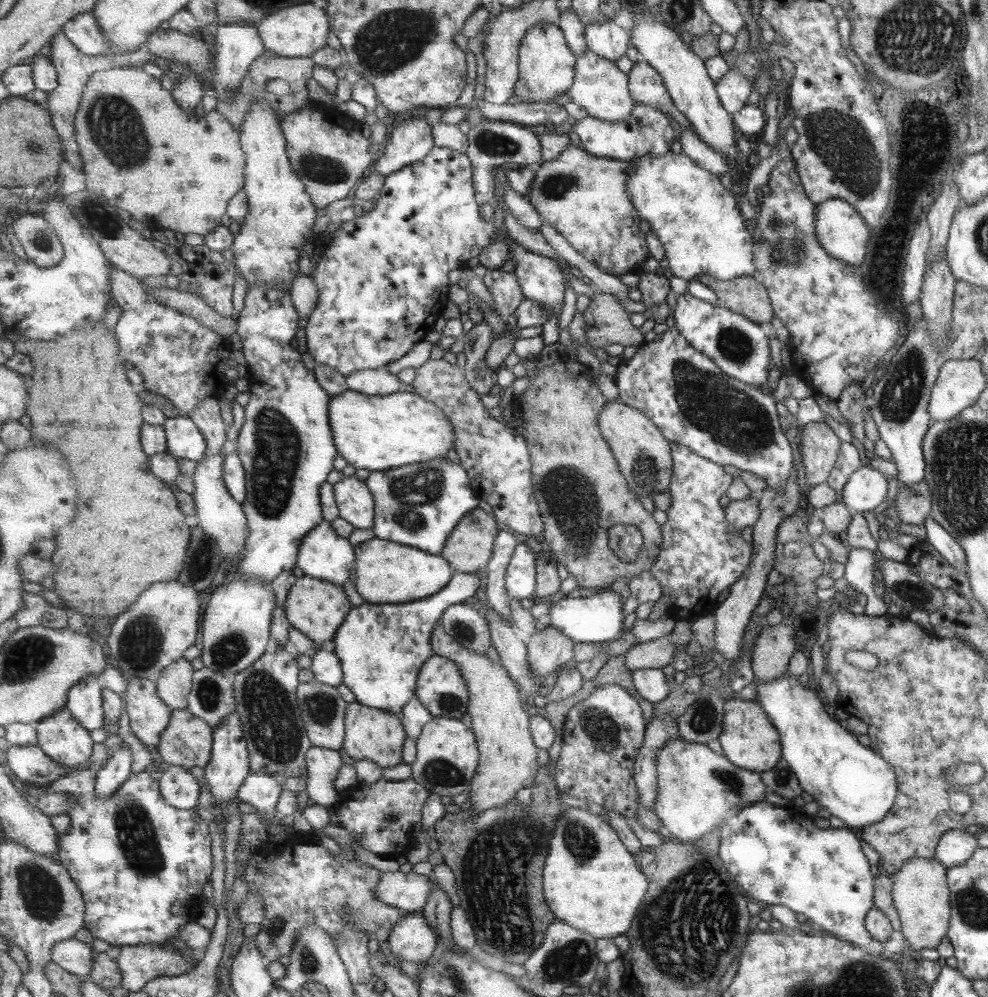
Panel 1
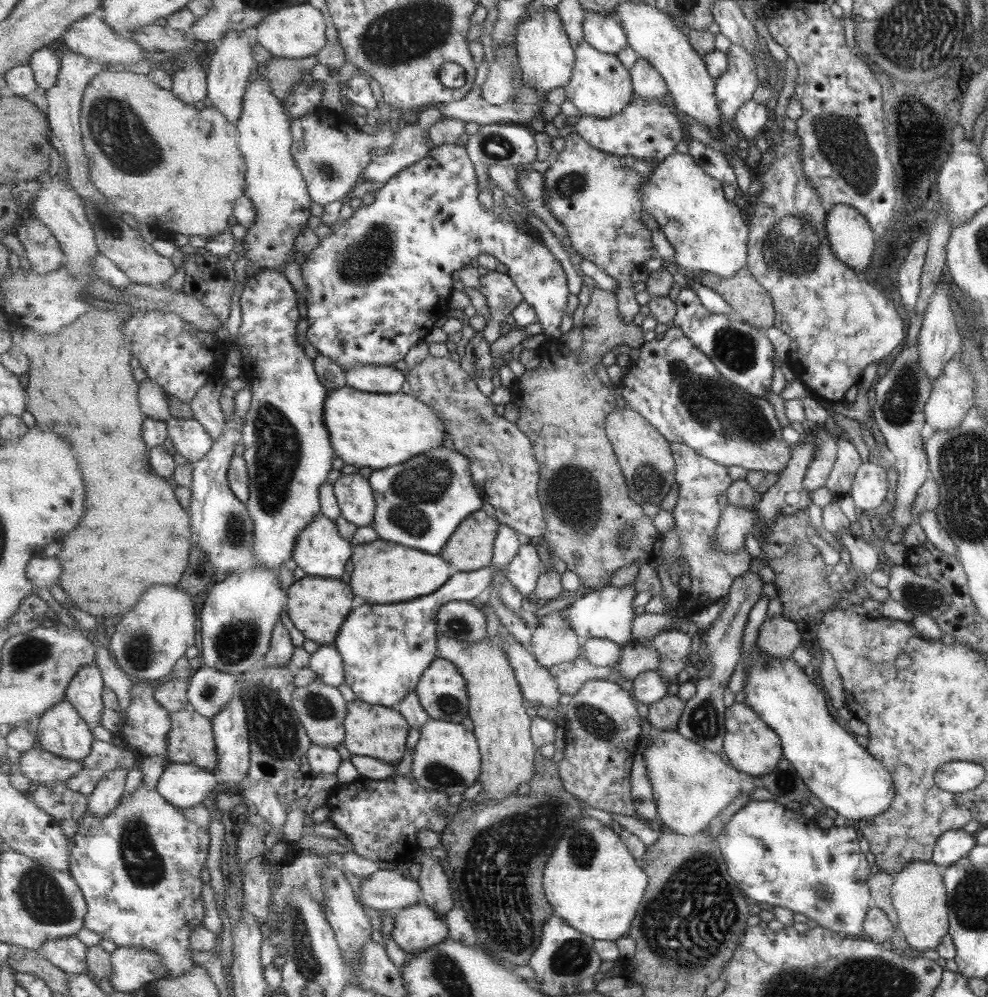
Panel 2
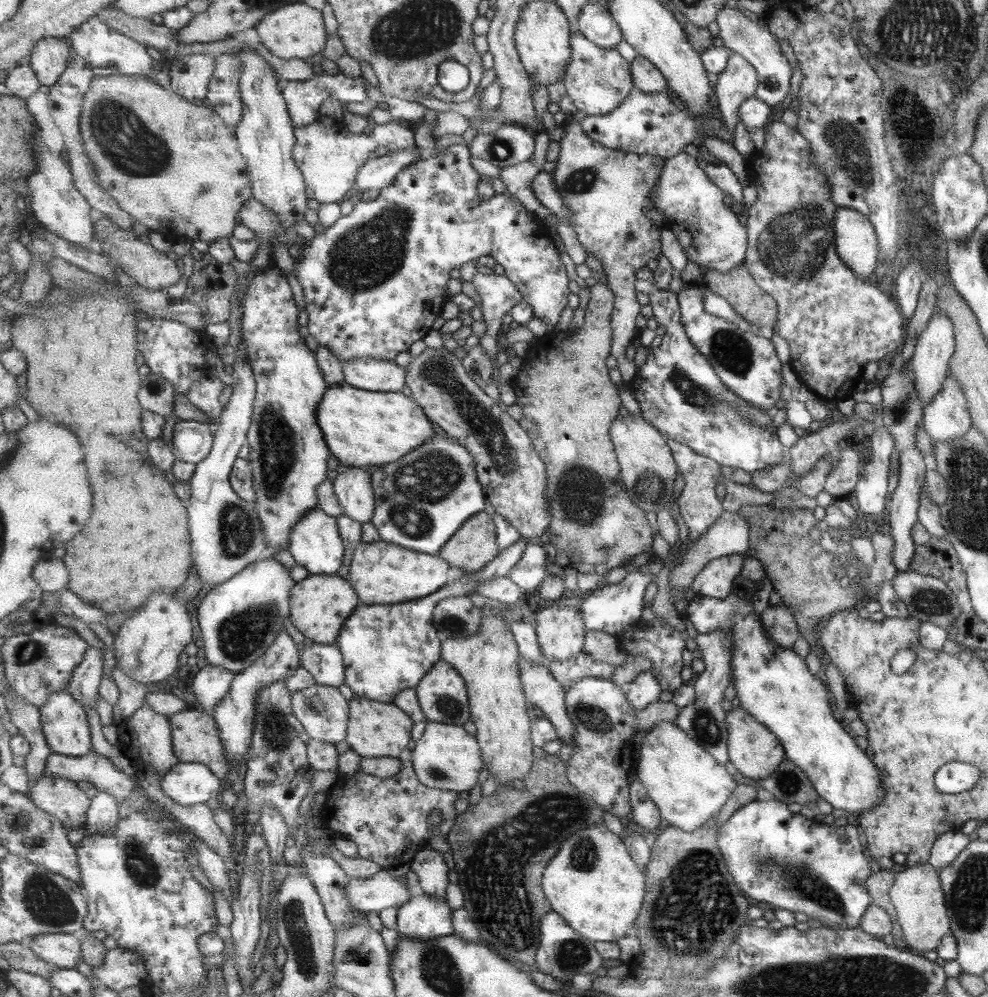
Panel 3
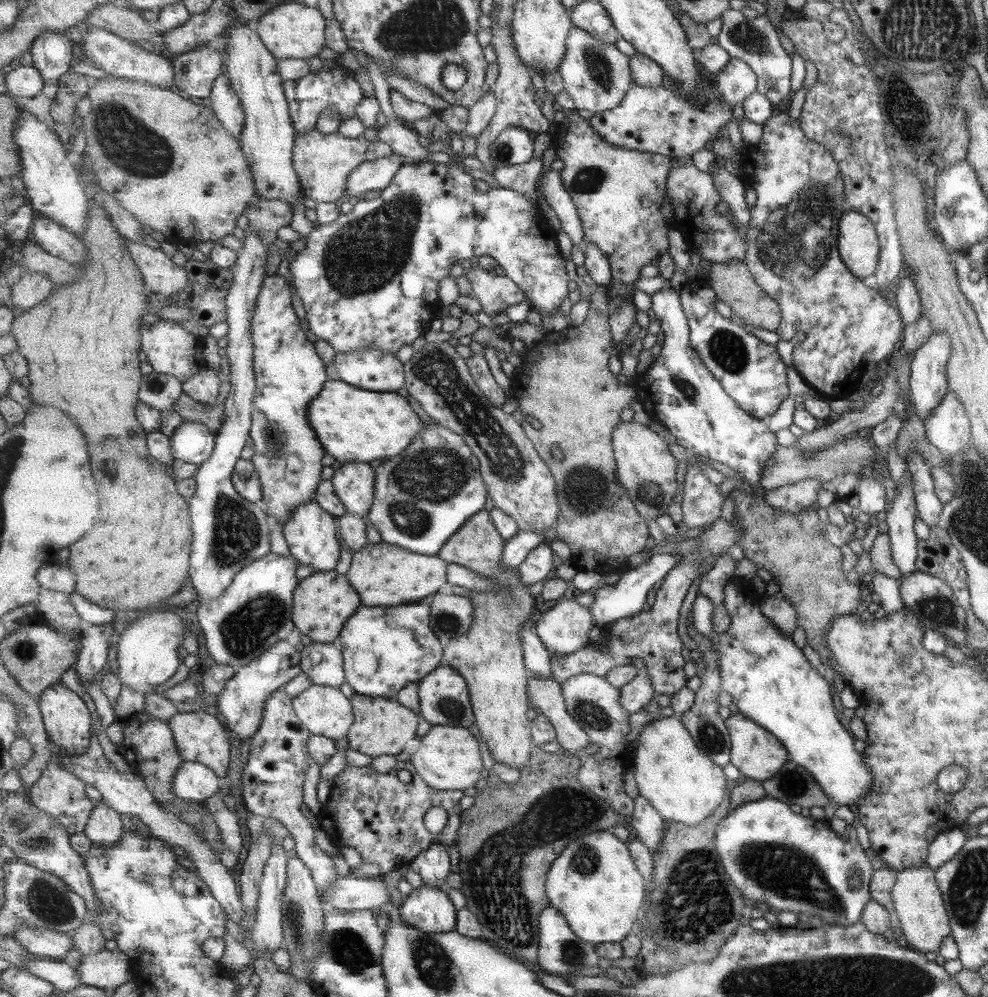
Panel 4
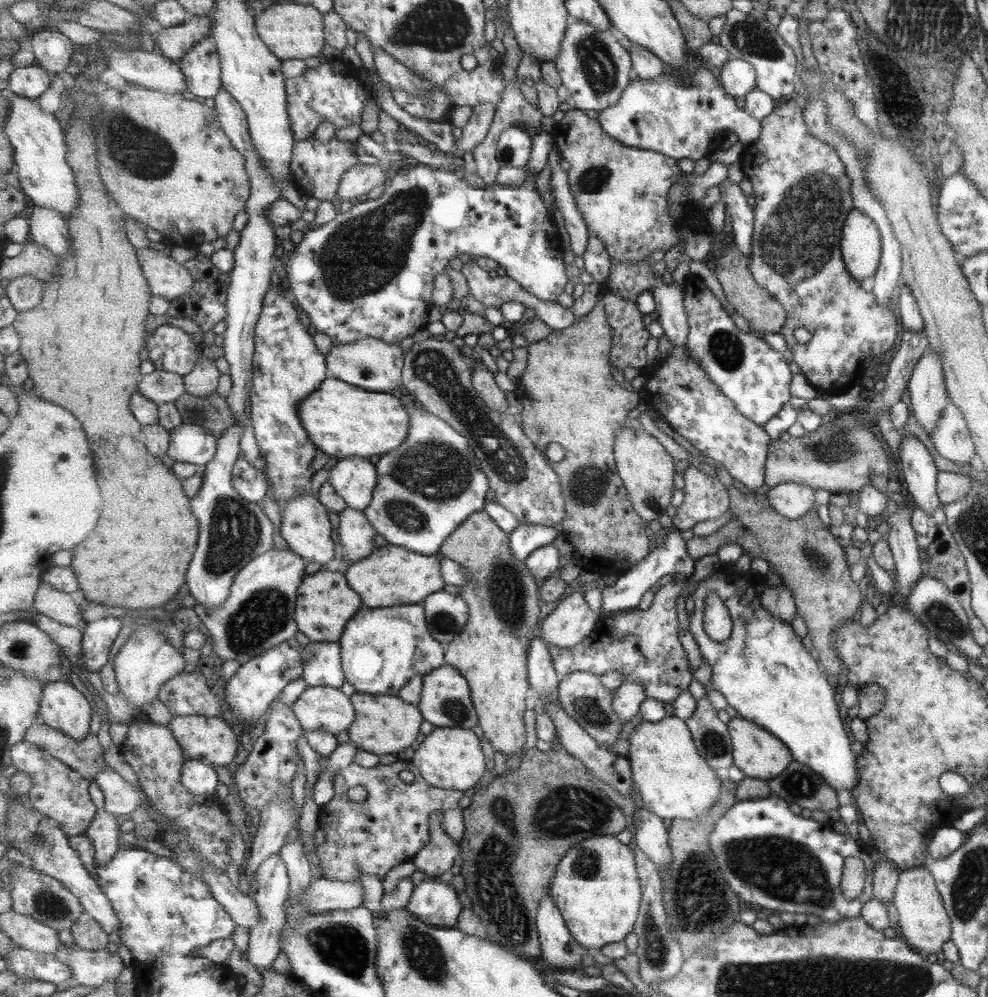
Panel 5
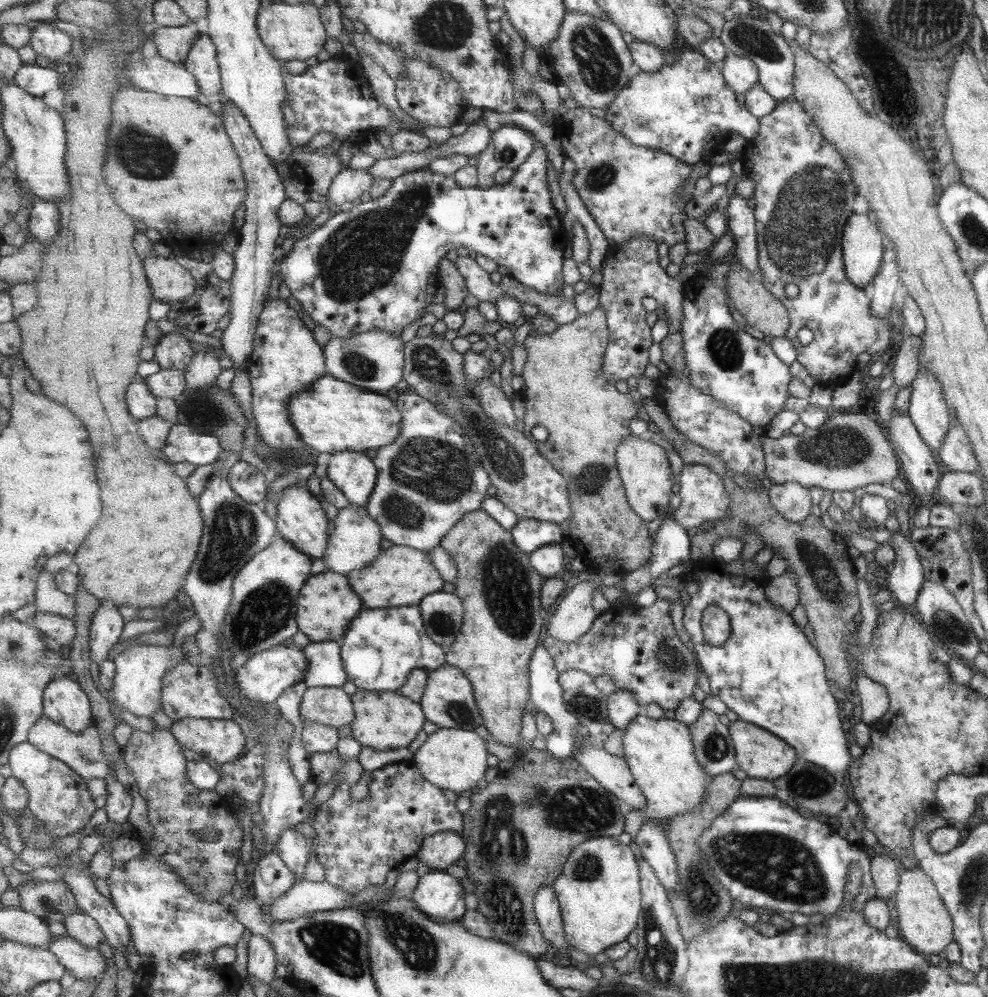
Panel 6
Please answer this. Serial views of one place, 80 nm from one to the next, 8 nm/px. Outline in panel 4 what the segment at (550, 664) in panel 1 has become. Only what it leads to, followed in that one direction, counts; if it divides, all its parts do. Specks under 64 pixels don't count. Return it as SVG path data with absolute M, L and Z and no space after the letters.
M575 598L557 603L533 620L543 644L556 654L575 654L590 644L589 631L594 620L590 607L575 602Z

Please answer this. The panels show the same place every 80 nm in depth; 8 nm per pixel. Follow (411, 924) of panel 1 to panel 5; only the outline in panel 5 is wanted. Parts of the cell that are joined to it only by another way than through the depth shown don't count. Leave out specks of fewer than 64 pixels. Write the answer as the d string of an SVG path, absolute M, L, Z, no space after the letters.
M425 876L423 881L415 887L407 909L416 916L417 920L425 924L439 928L454 928L460 923L460 914L464 911L464 906L459 902L457 890L447 883L447 877Z

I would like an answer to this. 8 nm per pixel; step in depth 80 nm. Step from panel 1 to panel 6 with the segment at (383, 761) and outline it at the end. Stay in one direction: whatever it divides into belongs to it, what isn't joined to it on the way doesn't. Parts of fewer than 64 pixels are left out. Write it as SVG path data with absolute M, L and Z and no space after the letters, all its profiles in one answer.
M357 688L352 695L352 701L356 710L355 720L351 724L352 737L361 746L370 746L375 750L407 748L428 720L422 704L403 696L399 691L373 692Z

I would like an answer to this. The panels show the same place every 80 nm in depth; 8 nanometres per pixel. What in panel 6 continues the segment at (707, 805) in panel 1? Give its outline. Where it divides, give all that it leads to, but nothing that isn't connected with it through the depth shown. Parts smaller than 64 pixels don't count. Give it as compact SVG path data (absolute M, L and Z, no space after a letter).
M641 714L627 730L623 757L647 797L646 816L650 819L672 820L677 815L687 814L701 807L711 789L713 776L696 757L690 726L676 718L653 720Z

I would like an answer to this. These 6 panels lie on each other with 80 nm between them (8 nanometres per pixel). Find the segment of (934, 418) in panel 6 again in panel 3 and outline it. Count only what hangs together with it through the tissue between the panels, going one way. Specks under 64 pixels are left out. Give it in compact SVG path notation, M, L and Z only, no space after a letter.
M934 310L931 320L927 322L927 328L917 336L917 343L909 365L913 372L913 388L916 389L923 404L926 405L935 392L941 392L943 382L949 378L948 364L954 352L954 345L953 326L949 318L945 316L945 313Z

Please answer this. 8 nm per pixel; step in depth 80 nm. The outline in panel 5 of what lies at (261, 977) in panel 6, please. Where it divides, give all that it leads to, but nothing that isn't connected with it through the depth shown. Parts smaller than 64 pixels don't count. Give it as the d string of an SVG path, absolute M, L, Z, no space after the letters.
M274 856L257 871L254 884L252 885L251 896L256 900L257 906L261 913L261 924L253 926L250 929L250 943L248 945L248 957L253 964L256 964L259 972L268 969L275 958L279 956L279 952L283 950L283 931L288 924L288 914L286 904L290 900L290 877L288 876L288 869L286 863L282 858Z

